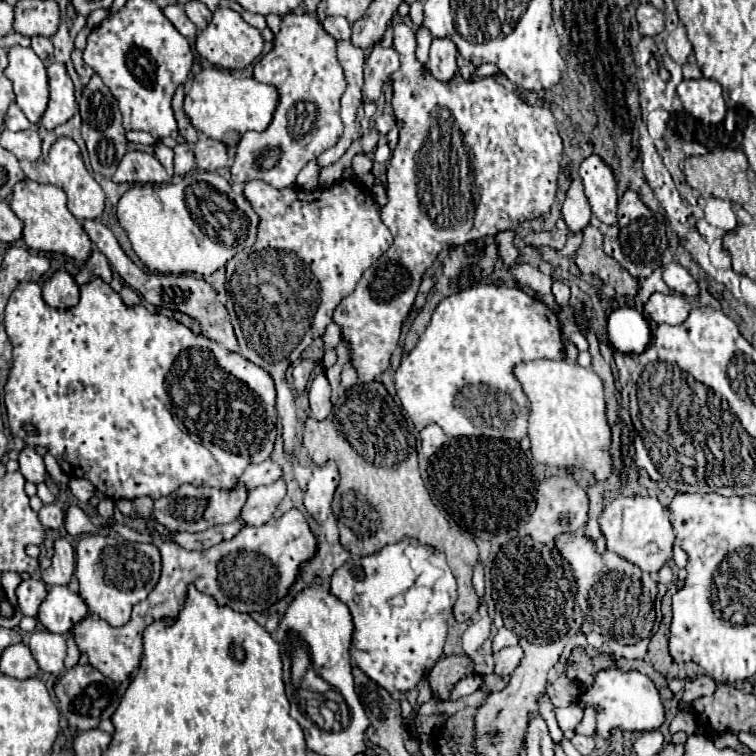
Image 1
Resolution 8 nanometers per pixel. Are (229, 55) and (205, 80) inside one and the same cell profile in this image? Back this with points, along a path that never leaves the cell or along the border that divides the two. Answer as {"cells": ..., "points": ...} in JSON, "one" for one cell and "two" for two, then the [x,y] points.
{"cells":"two","points":[[209,65],[227,70],[240,71],[251,65],[256,60]]}

